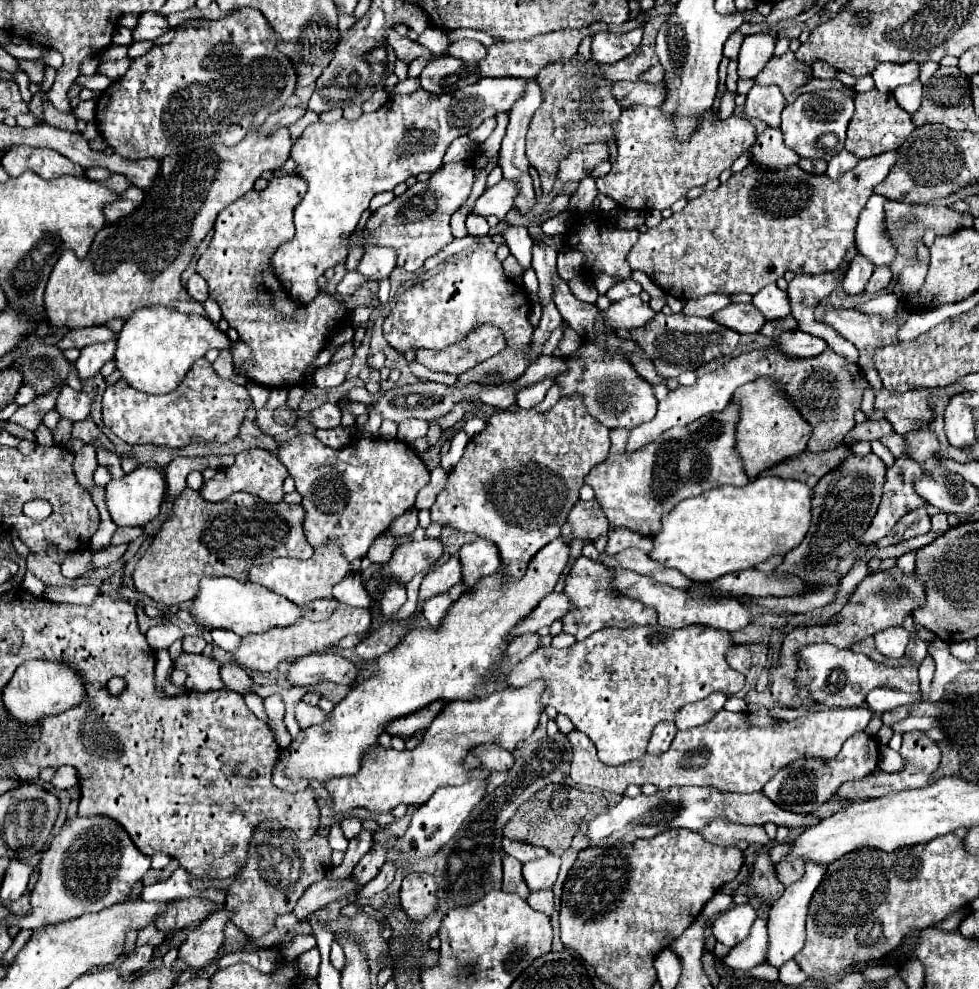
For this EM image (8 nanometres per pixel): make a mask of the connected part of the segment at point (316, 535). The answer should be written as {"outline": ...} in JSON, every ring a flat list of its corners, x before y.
{"outline":[[301,434,297,438,291,438,279,446,277,458,287,466,291,478,295,480,297,492,303,496,303,508,307,510,303,528,305,528,305,538,307,542,317,548,317,546,327,546,335,544,341,548,343,556,347,560,357,560,367,554,371,542,381,536,391,522,405,514,407,510,413,508,417,492,429,482,429,470,421,462,421,458,403,442,399,440,383,440,377,438,359,438,359,448,353,444,333,450,323,446,315,436]]}

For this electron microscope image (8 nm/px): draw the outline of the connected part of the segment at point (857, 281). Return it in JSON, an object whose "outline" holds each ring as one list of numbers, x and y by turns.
{"outline":[[857,256,851,262,851,266,849,266,849,270,847,270,845,278,843,278,845,294,849,294,849,296,861,294,871,274,873,274,873,264,865,256]]}

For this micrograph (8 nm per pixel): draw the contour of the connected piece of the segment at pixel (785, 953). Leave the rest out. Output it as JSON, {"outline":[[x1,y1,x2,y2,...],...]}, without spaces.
{"outline":[[807,862,807,870,805,876,791,884,789,888,785,888,783,896,771,906,769,910,769,920,767,920,767,932,769,932,769,948,767,948,767,964,781,968,787,960,791,960,805,944,805,918,807,918,807,908,809,908,809,900,815,892,815,888,819,886,821,878,825,874,825,866]]}

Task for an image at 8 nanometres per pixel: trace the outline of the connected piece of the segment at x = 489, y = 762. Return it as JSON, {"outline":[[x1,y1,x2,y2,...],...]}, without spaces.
{"outline":[[487,744,487,746,479,746,475,750,475,754,481,758,483,766,489,770,503,770,509,772,513,768,513,754,499,748,497,744]]}

